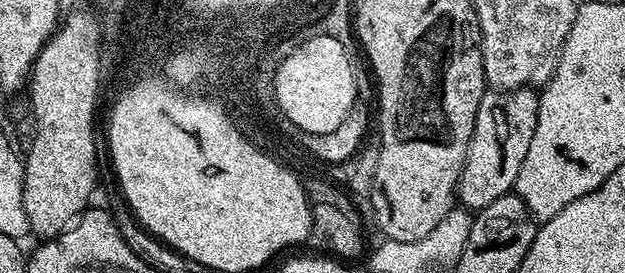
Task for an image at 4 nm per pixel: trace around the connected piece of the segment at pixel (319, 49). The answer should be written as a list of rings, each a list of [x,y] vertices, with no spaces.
[[[317,38],[317,42],[307,43],[305,50],[297,50],[297,58],[289,58],[281,66],[281,78],[277,78],[281,106],[289,110],[293,122],[301,122],[312,134],[335,132],[343,124],[343,116],[355,106],[357,78],[349,63],[350,51],[343,52],[341,47],[337,42],[329,42],[329,38]]]

